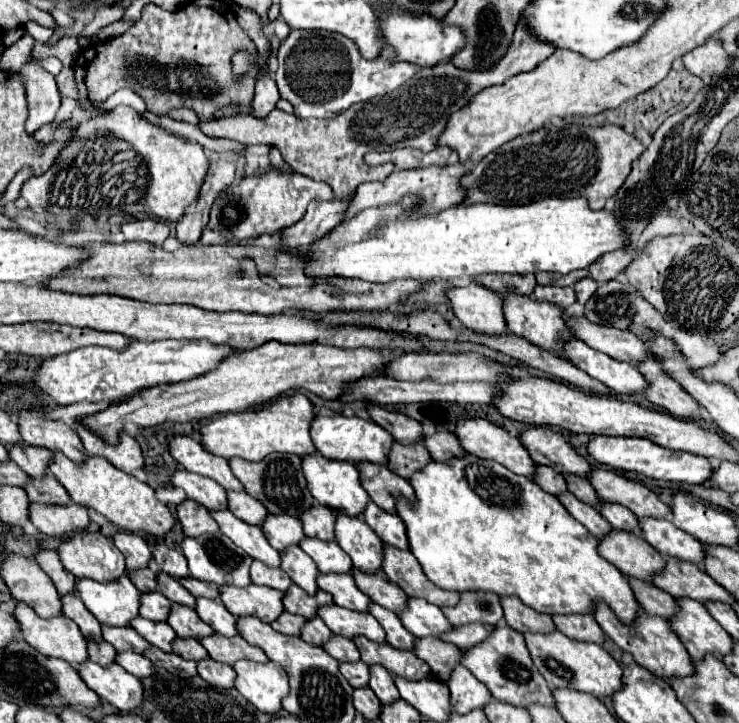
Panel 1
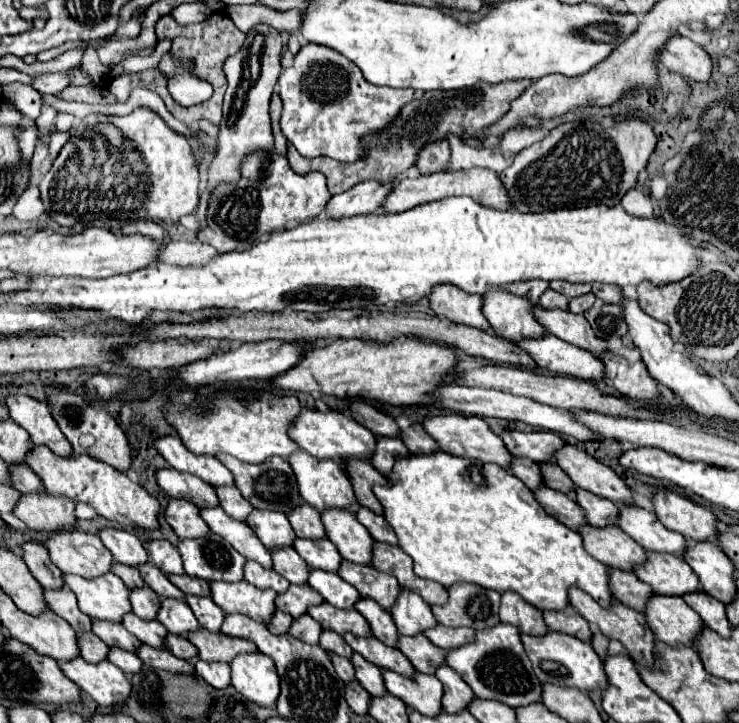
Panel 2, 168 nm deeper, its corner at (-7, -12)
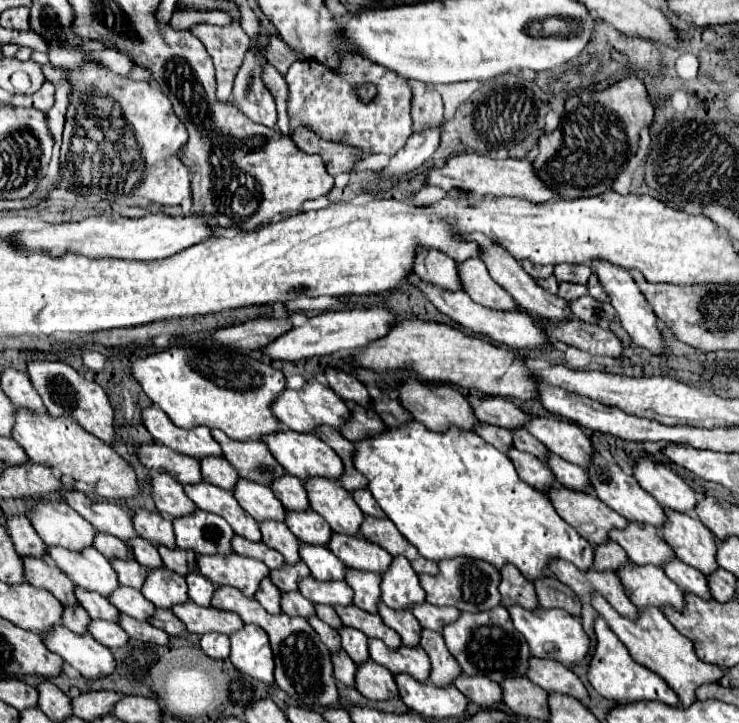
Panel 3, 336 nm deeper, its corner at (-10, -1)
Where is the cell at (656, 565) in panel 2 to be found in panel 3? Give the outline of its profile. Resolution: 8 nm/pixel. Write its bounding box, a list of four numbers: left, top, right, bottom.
[612,523,676,567]

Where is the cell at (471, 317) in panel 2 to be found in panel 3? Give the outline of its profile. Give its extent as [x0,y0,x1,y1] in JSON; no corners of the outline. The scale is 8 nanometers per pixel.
[414,249,464,293]

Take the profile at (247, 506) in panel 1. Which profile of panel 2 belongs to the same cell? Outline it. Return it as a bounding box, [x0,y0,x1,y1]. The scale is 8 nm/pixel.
[215,484,253,520]

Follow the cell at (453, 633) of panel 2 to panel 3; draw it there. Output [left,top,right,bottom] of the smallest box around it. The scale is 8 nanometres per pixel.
[410,603,460,631]

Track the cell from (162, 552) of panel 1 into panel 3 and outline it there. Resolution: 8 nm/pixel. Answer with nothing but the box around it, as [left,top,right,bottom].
[132,509,176,549]

